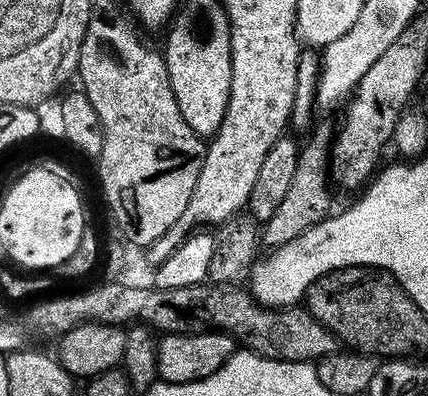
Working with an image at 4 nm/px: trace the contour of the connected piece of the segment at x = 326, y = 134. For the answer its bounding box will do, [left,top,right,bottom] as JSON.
[263,124,335,250]

